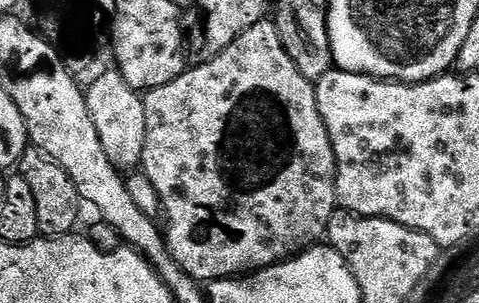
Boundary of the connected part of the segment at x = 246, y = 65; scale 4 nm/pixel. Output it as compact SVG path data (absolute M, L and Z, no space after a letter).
M263 21L252 25L224 53L212 57L212 61L187 66L176 81L168 81L168 85L160 85L156 89L145 92L144 122L148 125L148 133L144 136L144 153L140 164L141 174L152 181L158 194L161 210L166 211L164 234L166 248L172 257L193 279L199 281L213 281L215 279L232 279L245 277L256 271L263 271L265 267L273 267L276 263L284 263L304 251L310 250L325 236L328 221L338 207L336 193L336 157L332 149L332 141L328 137L328 129L320 117L320 109L316 105L315 84L310 83L296 69L292 57L284 50L284 41L280 41L278 26L273 21Z

